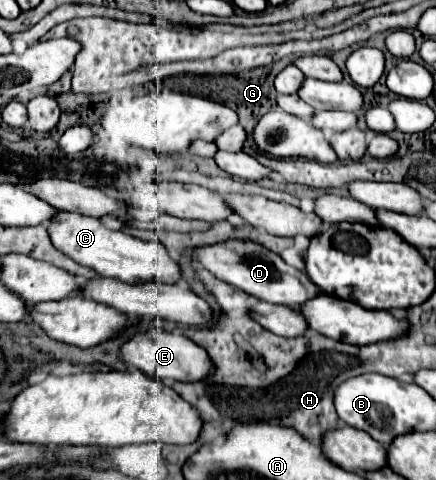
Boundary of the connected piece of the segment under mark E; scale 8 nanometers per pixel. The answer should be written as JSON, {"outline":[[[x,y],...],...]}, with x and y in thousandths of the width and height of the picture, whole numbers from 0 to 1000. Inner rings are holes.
{"outline":[[[339,688],[326,696],[312,696],[298,713],[289,713],[275,729],[280,750],[294,763],[312,763],[330,779],[372,792],[376,800],[399,796],[454,796],[482,779],[482,742],[472,729],[463,729],[454,717],[445,717],[422,696],[394,696],[372,688]]]}

